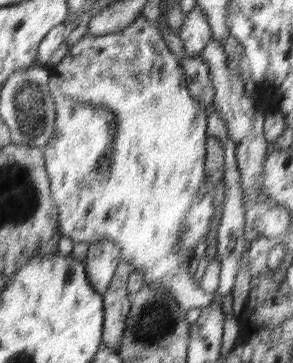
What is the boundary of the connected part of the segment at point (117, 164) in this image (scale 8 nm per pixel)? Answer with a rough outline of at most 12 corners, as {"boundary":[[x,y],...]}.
{"boundary":[[156,24],[49,67],[57,233],[183,313],[208,116]]}

